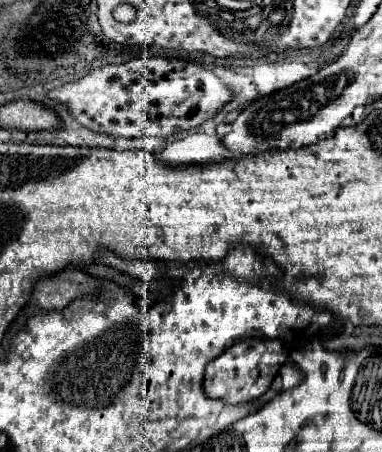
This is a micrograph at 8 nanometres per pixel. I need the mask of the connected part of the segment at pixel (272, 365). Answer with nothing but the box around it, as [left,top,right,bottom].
[203,341,287,405]

